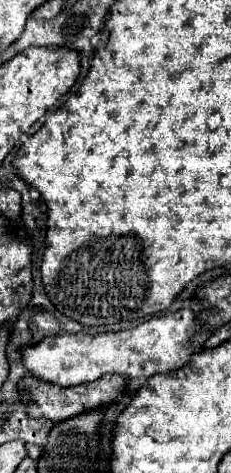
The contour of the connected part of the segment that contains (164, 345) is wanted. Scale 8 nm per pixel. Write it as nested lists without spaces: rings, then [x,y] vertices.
[[[188,303],[186,307],[156,315],[134,329],[100,333],[100,335],[84,335],[84,333],[64,333],[42,339],[34,345],[20,347],[22,365],[42,381],[50,381],[56,385],[80,385],[96,381],[104,373],[118,373],[130,379],[152,377],[156,373],[170,373],[174,369],[184,367],[190,361],[190,355],[196,347],[200,347],[210,335],[212,329],[200,331],[196,329],[196,313],[202,307],[196,303]]]

